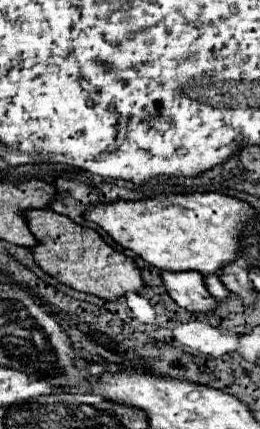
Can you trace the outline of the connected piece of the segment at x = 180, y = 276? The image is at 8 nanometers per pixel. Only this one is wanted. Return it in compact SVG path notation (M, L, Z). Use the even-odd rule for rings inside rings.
M163 271L161 273L163 285L167 293L173 297L173 301L193 313L209 313L217 307L217 299L209 293L203 275L197 271L183 271L183 273L173 273L173 271Z

